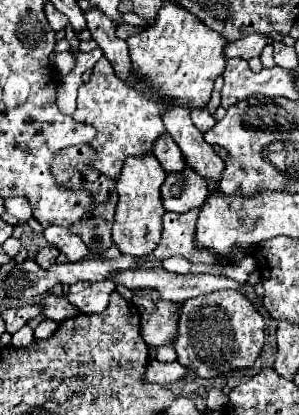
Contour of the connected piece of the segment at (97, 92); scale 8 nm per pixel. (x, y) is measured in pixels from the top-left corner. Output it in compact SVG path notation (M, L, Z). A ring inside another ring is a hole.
M103 56L93 67L91 81L79 87L77 111L73 113L77 121L91 123L97 129L97 137L91 141L91 147L97 151L95 169L99 169L107 177L117 177L123 161L131 155L139 157L151 151L151 143L165 133L161 125L161 103L155 97L147 97L137 93L125 81L121 81L108 59Z

